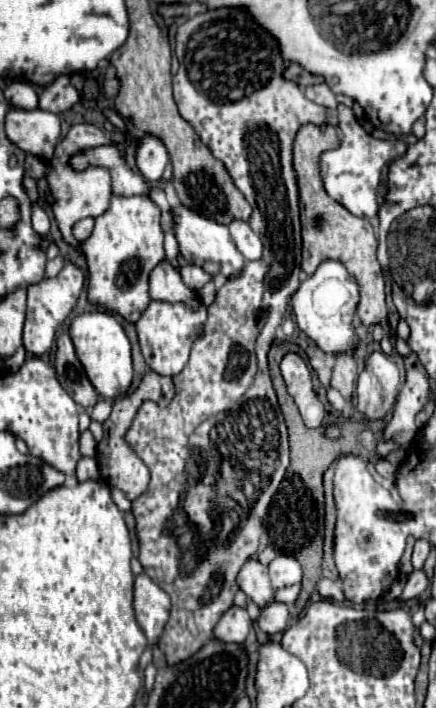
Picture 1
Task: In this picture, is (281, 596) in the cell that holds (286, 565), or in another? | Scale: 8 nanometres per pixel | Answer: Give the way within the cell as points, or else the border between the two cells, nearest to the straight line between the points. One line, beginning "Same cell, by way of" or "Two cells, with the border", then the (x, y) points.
Two cells, with the border (276, 591), (281, 590), (281, 588), (288, 588), (289, 586), (294, 586), (295, 584), (300, 585)

